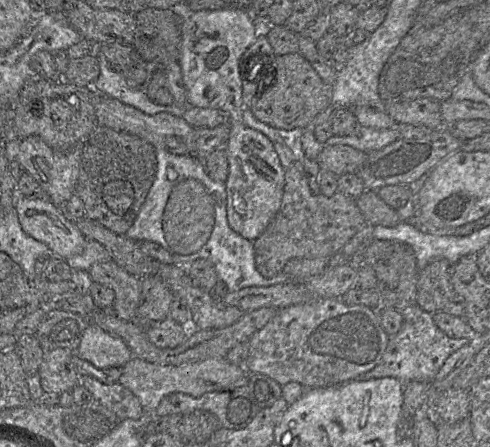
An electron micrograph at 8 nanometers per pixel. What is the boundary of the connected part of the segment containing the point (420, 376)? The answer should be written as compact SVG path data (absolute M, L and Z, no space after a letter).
M418 304L399 312L403 316L403 324L395 335L389 336L386 350L379 363L373 369L352 380L366 381L393 377L403 384L411 381L431 383L446 359L471 340L471 337L448 337L434 323L433 313L423 310Z

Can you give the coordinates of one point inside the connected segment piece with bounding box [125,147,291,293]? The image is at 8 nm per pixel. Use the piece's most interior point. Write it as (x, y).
(184, 212)

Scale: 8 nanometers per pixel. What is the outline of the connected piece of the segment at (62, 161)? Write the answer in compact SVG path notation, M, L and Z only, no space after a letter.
M30 136L21 141L17 161L41 186L45 196L56 206L65 205L74 195L79 176L84 142L68 152L58 152L49 147L41 138Z

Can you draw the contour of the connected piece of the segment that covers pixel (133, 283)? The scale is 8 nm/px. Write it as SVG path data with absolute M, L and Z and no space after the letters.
M114 261L96 263L88 270L93 282L111 288L115 293L112 312L125 321L134 321L141 294L141 279Z

